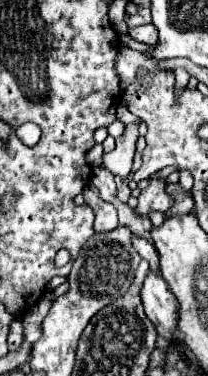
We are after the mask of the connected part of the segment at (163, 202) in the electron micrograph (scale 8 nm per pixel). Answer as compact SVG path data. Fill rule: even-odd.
M151 175L147 181L149 181L149 185L147 185L147 189L141 189L139 207L135 211L141 215L149 215L149 211L167 213L171 209L171 205L175 203L175 197L165 191L165 187L167 187L165 177Z

